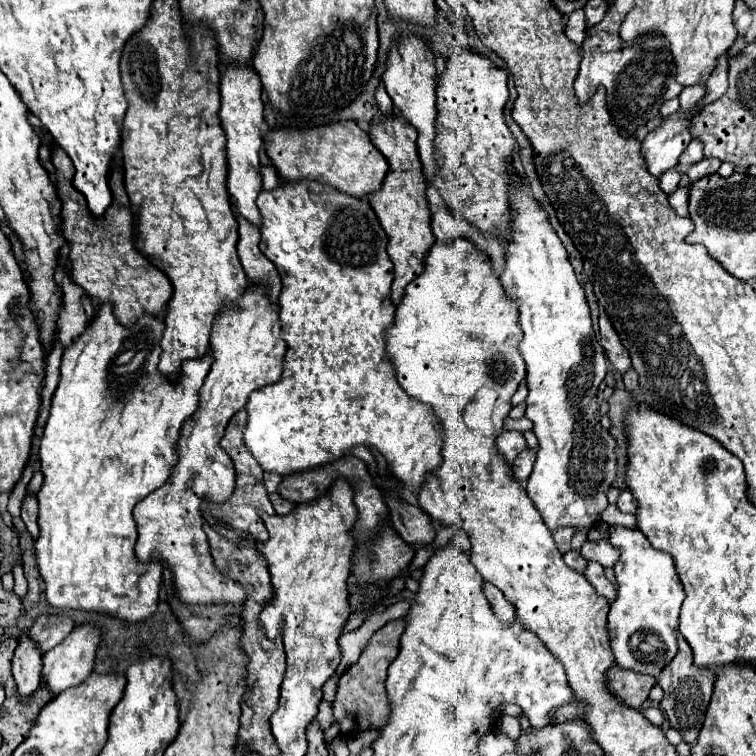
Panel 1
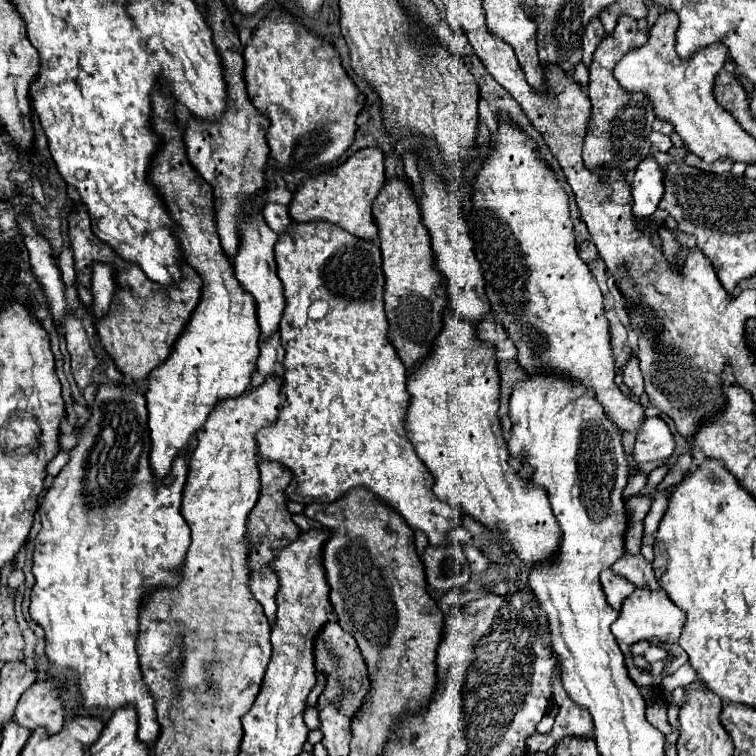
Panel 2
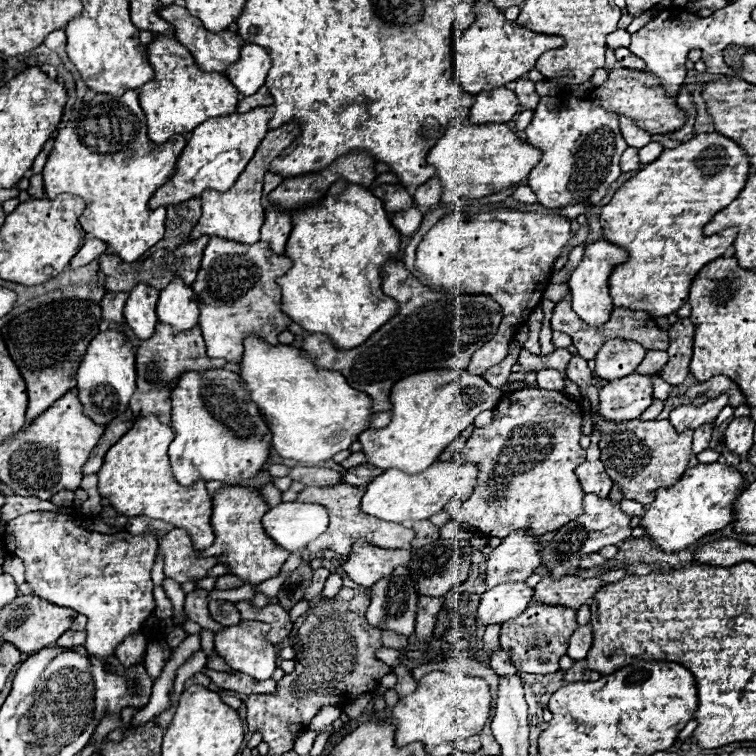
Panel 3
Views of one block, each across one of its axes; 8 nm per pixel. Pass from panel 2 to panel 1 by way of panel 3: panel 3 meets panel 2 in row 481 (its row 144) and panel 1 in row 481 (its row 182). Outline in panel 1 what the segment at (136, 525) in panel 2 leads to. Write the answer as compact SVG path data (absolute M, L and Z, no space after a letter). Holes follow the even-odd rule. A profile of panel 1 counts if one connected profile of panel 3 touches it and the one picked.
M102 304L94 316L92 322L86 324L84 332L72 340L68 346L64 346L64 354L62 354L62 366L60 366L60 380L58 380L58 388L52 396L52 408L50 408L50 418L46 422L42 440L40 440L40 470L44 474L44 484L38 492L38 504L40 504L40 512L38 512L38 524L40 524L40 538L36 540L36 558L38 558L38 570L40 576L46 584L46 598L54 608L70 608L70 610L94 610L94 612L108 612L118 616L124 622L140 622L146 620L148 616L152 616L156 612L158 606L158 590L160 590L160 582L162 582L162 566L158 560L150 560L150 562L140 562L134 546L136 546L136 522L132 518L132 510L134 506L148 496L150 492L154 492L158 488L158 484L162 484L168 476L172 466L178 462L176 456L176 440L178 440L178 432L182 422L192 416L198 408L198 390L204 384L204 378L210 370L212 364L212 354L206 352L202 358L198 360L184 360L180 366L180 376L176 382L168 380L160 370L158 370L158 356L160 356L160 342L162 340L162 332L164 332L164 318L162 316L154 316L154 314L144 314L136 324L132 326L122 326L118 324L118 320L112 314L112 306L110 304Z

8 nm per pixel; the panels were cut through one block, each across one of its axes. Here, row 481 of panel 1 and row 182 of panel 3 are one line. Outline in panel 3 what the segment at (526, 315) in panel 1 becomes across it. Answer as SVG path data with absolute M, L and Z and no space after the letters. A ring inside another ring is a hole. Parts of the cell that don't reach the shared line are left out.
M574 96L541 97L534 110L534 118L526 128L526 140L542 150L542 160L532 168L528 186L536 192L538 202L550 208L562 208L568 204L598 204L606 196L612 182L616 182L622 174L620 156L628 148L618 128L618 114L606 112L596 104Z

